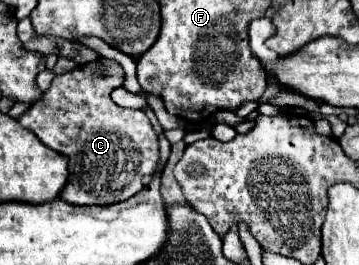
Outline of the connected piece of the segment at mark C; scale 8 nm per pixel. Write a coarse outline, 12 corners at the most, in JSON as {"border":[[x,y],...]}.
{"border":[[123,68],[55,76],[19,122],[67,158],[59,198],[129,200],[159,162]]}

